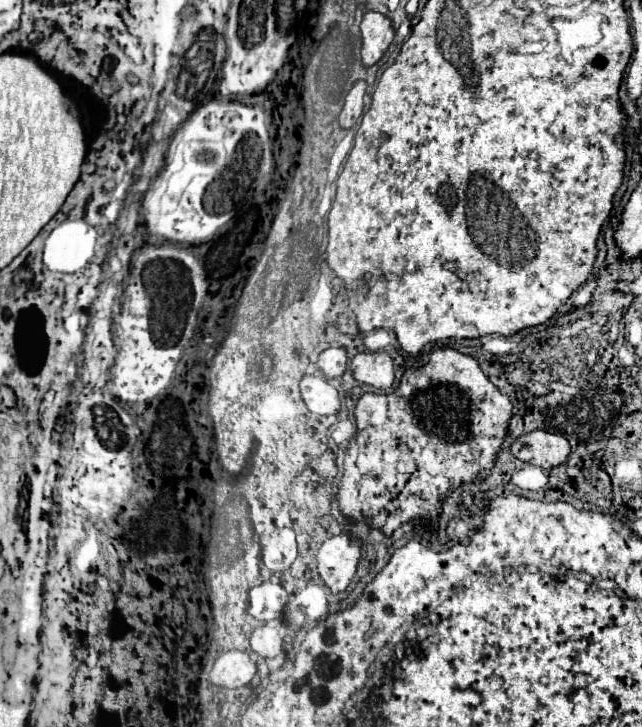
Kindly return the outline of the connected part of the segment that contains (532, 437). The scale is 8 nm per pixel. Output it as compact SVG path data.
M535 430L529 434L521 434L513 442L511 454L543 470L551 470L567 462L571 454L571 446L567 438L561 434L553 434L547 430Z

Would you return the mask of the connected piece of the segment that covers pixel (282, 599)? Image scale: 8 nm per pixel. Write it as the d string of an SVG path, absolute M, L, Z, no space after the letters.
M263 582L249 592L249 614L257 620L279 618L287 604L287 592L279 582Z

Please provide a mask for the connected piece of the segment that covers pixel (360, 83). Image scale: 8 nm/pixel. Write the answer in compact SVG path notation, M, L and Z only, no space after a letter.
M357 80L353 84L353 88L347 92L343 110L341 110L339 118L337 118L341 128L353 128L359 122L359 118L363 114L363 96L365 96L365 92L367 92L365 80Z

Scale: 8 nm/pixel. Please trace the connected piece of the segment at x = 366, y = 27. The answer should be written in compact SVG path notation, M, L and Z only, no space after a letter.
M365 12L363 14L363 20L361 20L361 58L363 58L363 64L365 66L373 66L381 56L383 52L387 50L387 46L391 44L393 40L393 24L391 24L391 18L381 14L381 12Z

